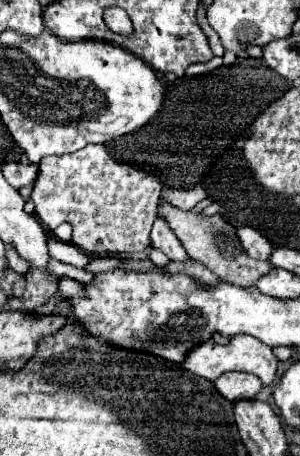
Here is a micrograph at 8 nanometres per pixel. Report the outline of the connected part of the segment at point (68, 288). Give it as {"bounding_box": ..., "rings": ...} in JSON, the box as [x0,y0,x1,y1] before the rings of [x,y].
{"bounding_box":[58,278,84,298],"rings":[[[60,278],[58,290],[60,290],[60,294],[64,298],[74,298],[74,296],[82,296],[84,294],[84,286],[78,284],[76,280],[70,280],[70,278]]]}

